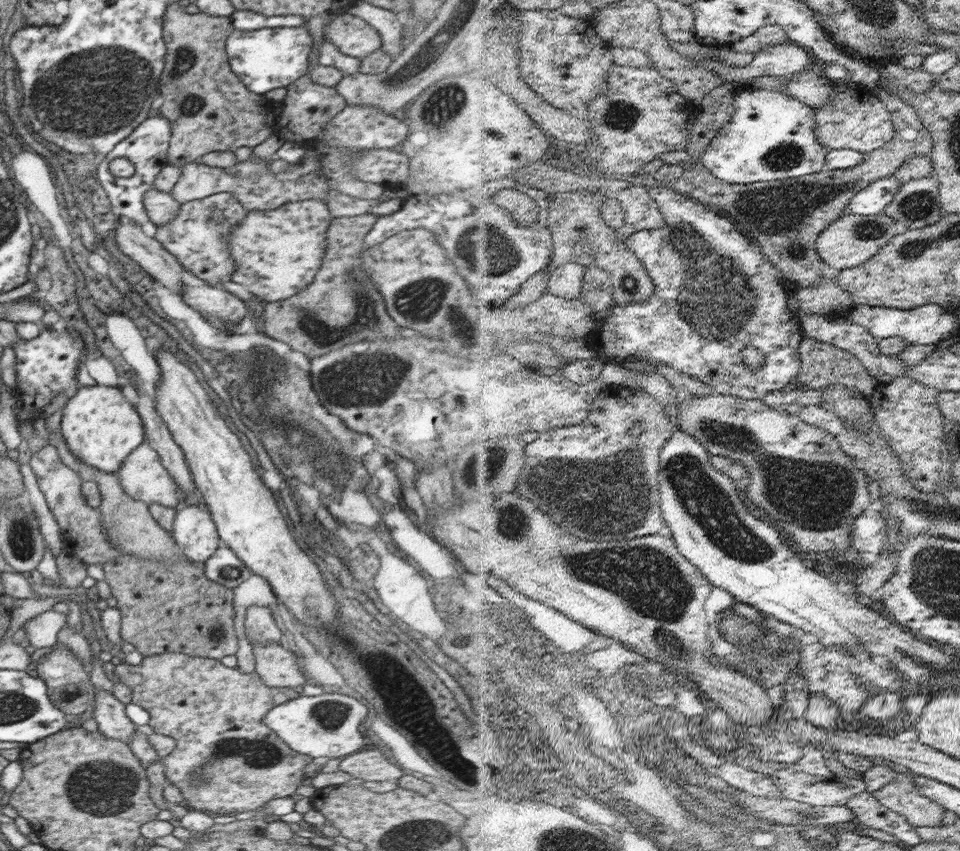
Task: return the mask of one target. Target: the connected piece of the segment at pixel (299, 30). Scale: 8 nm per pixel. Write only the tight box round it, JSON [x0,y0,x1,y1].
[225,25,312,95]

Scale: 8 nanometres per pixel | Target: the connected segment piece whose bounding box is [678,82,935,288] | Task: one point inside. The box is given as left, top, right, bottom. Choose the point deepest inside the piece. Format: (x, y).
(786, 219)

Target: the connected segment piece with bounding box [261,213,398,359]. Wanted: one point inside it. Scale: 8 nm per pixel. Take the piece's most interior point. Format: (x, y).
(342, 305)

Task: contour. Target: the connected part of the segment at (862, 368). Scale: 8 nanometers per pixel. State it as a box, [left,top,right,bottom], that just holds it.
[797,337,880,396]

